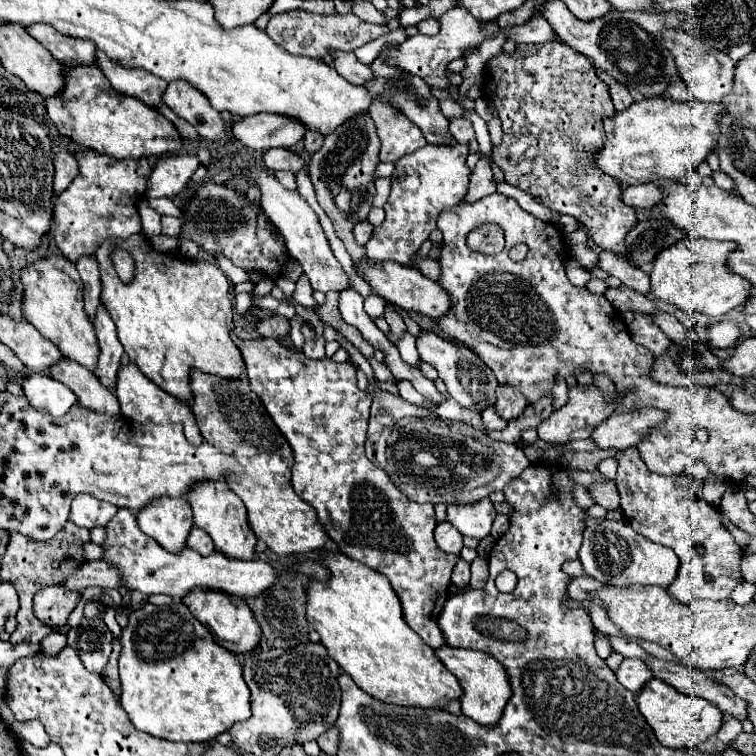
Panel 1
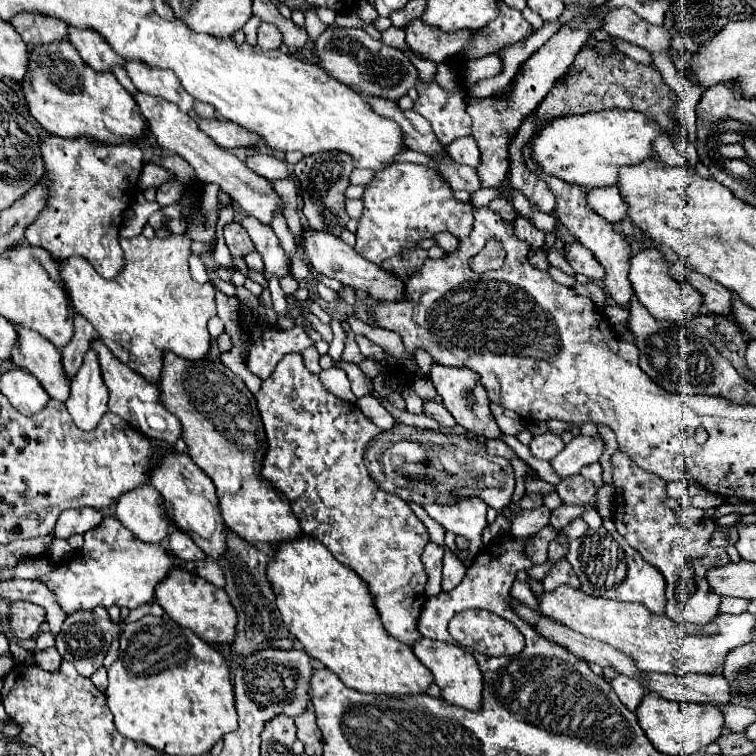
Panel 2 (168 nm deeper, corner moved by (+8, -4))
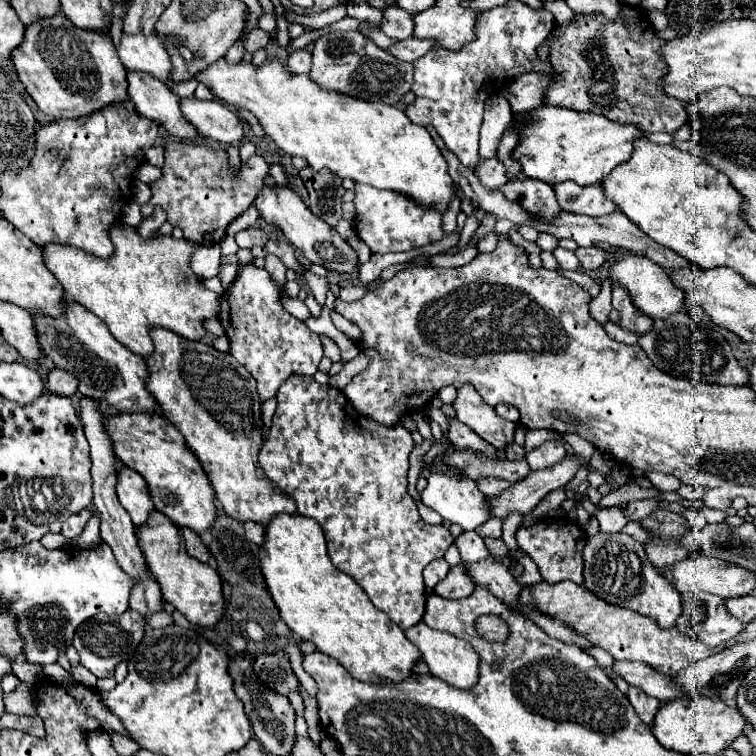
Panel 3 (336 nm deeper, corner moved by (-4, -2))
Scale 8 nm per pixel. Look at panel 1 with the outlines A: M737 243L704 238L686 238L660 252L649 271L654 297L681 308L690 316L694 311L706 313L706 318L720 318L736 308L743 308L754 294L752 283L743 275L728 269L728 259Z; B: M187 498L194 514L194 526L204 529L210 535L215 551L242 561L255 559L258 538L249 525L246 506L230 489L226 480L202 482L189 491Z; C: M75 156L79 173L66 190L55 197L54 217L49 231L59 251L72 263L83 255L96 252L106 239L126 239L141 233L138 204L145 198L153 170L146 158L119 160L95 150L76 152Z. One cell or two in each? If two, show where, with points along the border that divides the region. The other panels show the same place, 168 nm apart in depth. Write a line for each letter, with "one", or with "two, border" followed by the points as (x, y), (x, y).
A: one
B: one
C: one

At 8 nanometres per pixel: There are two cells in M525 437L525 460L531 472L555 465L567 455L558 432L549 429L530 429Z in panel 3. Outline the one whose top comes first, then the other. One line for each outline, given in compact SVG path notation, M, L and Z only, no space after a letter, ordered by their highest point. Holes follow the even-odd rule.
M530 429L527 430L525 437L525 446L523 446L525 452L536 449L536 447L544 444L545 441L561 439L558 432L551 431L549 429Z
M560 440L545 441L544 444L525 452L525 460L531 472L541 471L563 460L566 449Z

